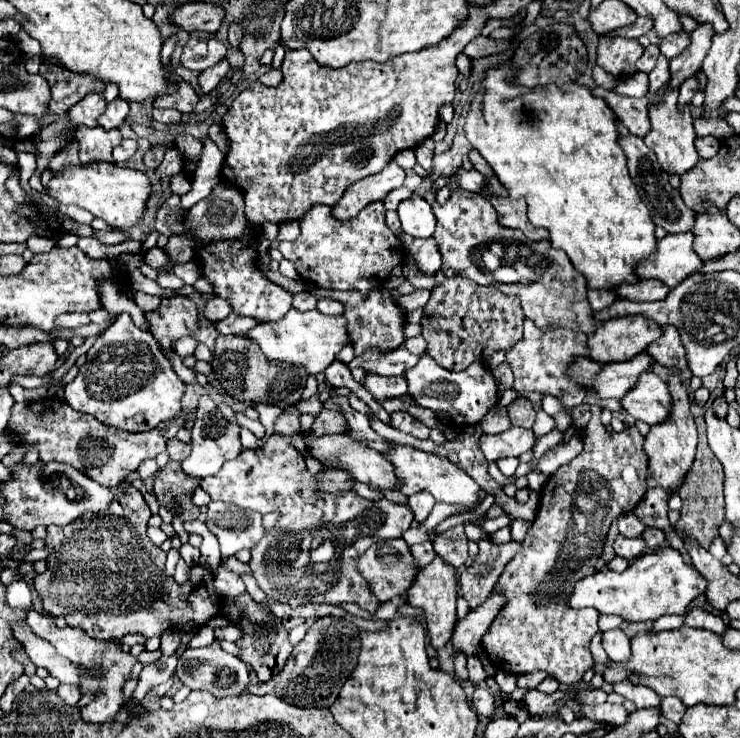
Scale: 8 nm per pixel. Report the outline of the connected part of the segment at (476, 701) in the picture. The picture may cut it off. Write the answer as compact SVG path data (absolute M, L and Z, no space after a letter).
M478 687L472 695L472 707L476 709L478 715L482 717L492 717L494 715L494 697L486 687Z

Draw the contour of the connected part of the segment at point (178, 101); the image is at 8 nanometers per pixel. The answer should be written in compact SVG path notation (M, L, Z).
M180 81L180 91L176 95L166 95L166 97L156 99L154 107L174 107L180 113L192 113L198 101L200 101L200 97L192 89L192 85L186 81Z

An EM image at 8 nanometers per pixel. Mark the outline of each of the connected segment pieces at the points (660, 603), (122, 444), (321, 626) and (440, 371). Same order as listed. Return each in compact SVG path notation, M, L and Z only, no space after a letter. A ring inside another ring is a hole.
M662 547L644 553L640 559L630 563L624 573L598 571L576 583L568 603L574 609L594 607L600 613L620 615L628 621L654 621L662 615L684 615L688 605L702 593L706 593L708 581L686 561L686 557L672 549Z
M48 397L32 403L16 403L12 419L8 423L8 429L12 429L16 435L16 445L2 459L2 463L4 467L12 469L14 465L22 463L28 449L36 449L40 463L60 461L78 471L84 471L90 479L102 483L104 487L116 487L130 473L134 473L142 461L154 459L160 451L164 451L166 441L184 427L182 421L184 417L180 417L176 423L164 423L156 427L156 431L128 433L116 427L108 427L88 413L74 411L64 399L58 397Z
M320 617L306 631L304 639L294 647L284 669L268 683L250 683L248 693L258 696L274 693L276 697L296 707L330 707L338 699L342 685L356 669L358 655L360 631L356 625L348 625L338 617Z
M422 355L418 365L406 371L406 379L408 379L408 393L414 397L418 405L446 413L450 417L450 423L458 429L480 423L480 419L498 403L498 385L494 381L492 371L486 369L484 363L472 363L464 371L452 373L440 367L430 355Z

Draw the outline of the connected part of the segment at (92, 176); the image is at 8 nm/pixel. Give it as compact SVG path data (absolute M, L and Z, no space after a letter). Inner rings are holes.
M90 163L84 167L66 167L50 181L50 195L66 205L78 205L90 211L94 217L104 219L114 229L134 227L144 219L146 203L152 193L152 183L146 173L120 167L112 163Z

